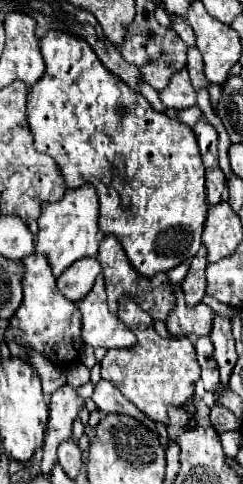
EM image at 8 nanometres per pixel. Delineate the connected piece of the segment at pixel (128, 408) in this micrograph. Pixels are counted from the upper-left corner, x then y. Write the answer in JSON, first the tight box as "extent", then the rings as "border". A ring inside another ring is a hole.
{"extent":[91,379,155,431],"border":[[[101,379],[95,385],[95,393],[91,397],[95,401],[95,405],[105,411],[105,413],[123,413],[129,417],[135,417],[139,421],[143,421],[143,425],[147,425],[151,431],[155,431],[155,423],[149,421],[133,403],[129,403],[117,389],[115,385],[109,385],[105,379]]]}

